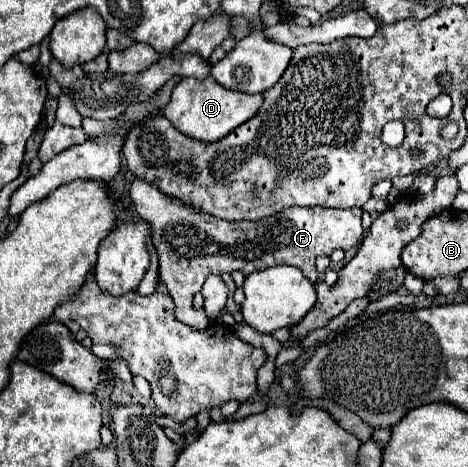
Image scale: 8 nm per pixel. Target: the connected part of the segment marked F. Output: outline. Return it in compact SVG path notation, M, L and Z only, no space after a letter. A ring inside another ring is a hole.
M135 179L131 183L129 189L129 197L135 205L137 215L149 223L151 227L151 241L159 253L161 259L161 281L167 285L169 295L175 301L177 307L177 319L195 327L195 329L205 329L209 325L207 313L203 309L195 309L193 307L193 297L201 291L205 277L211 273L233 273L233 271L241 271L245 275L253 273L253 271L261 271L273 265L295 265L303 271L305 277L309 277L313 283L317 279L317 271L315 271L315 259L319 255L331 255L335 249L351 249L355 245L359 245L363 237L364 231L361 224L362 209L325 209L325 207L289 207L283 209L281 213L261 219L261 221L239 221L239 223L229 223L223 221L215 215L203 213L179 199L171 199L167 195L163 195L155 185L143 181L143 179Z

